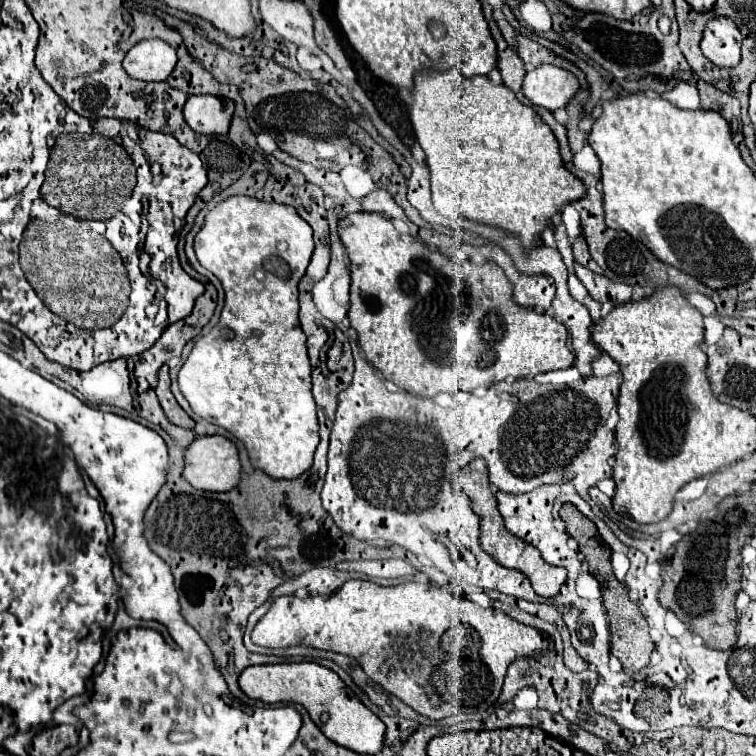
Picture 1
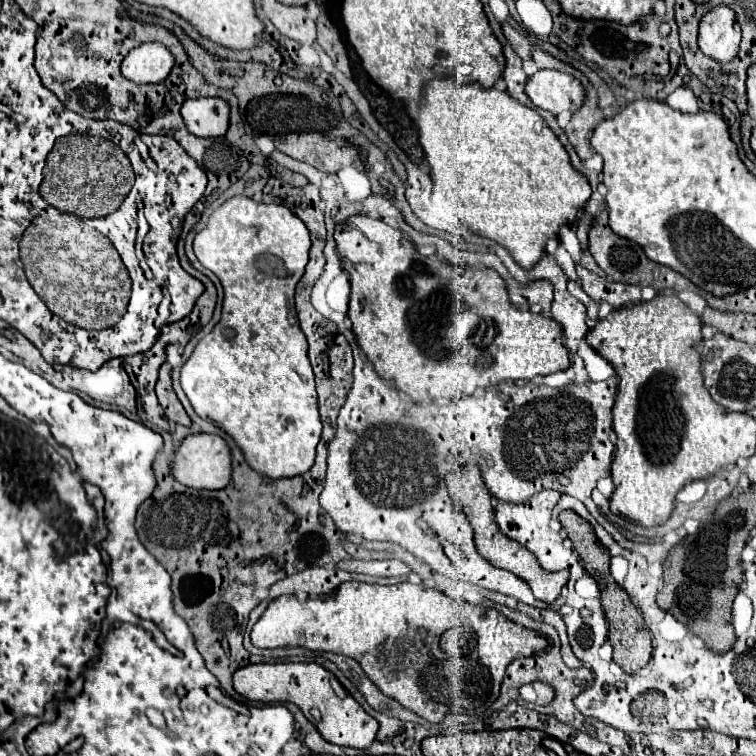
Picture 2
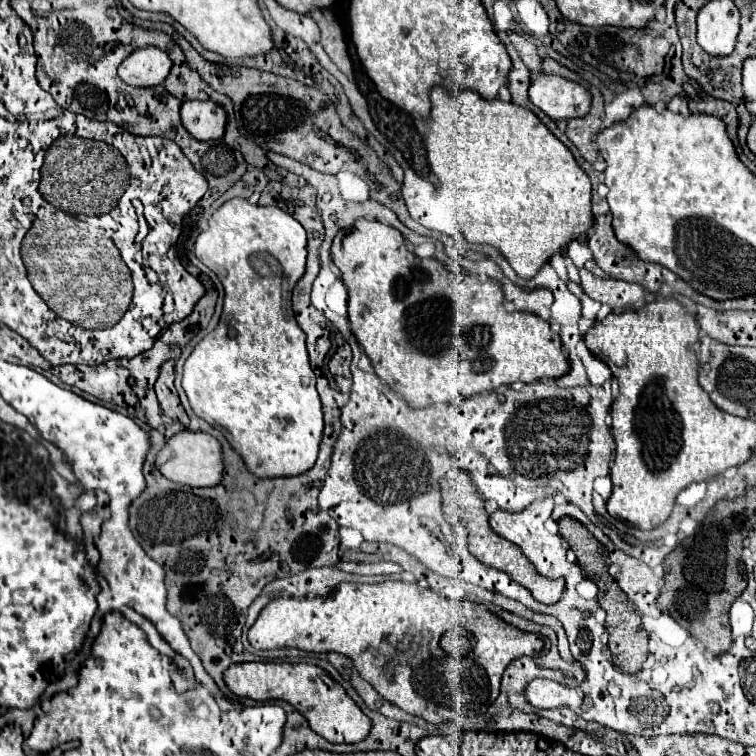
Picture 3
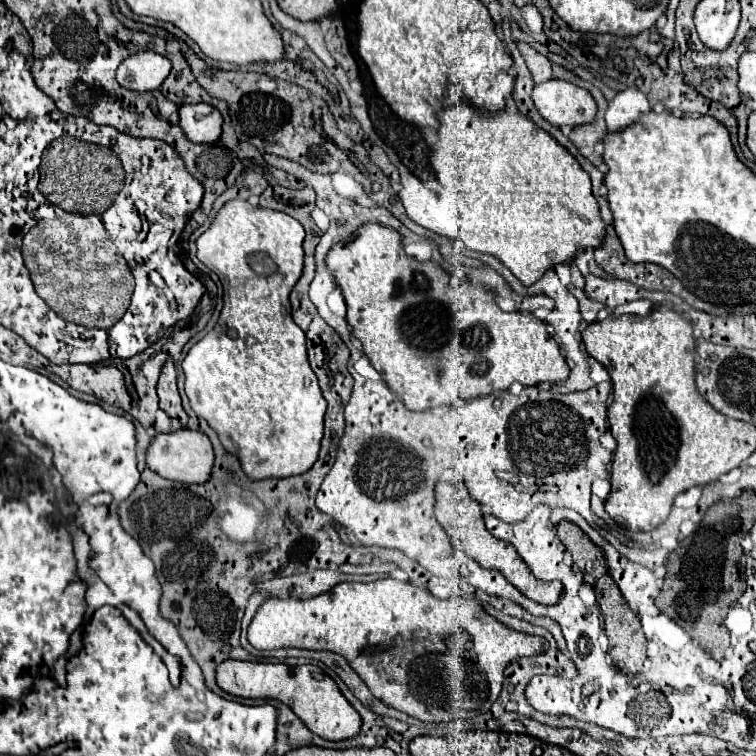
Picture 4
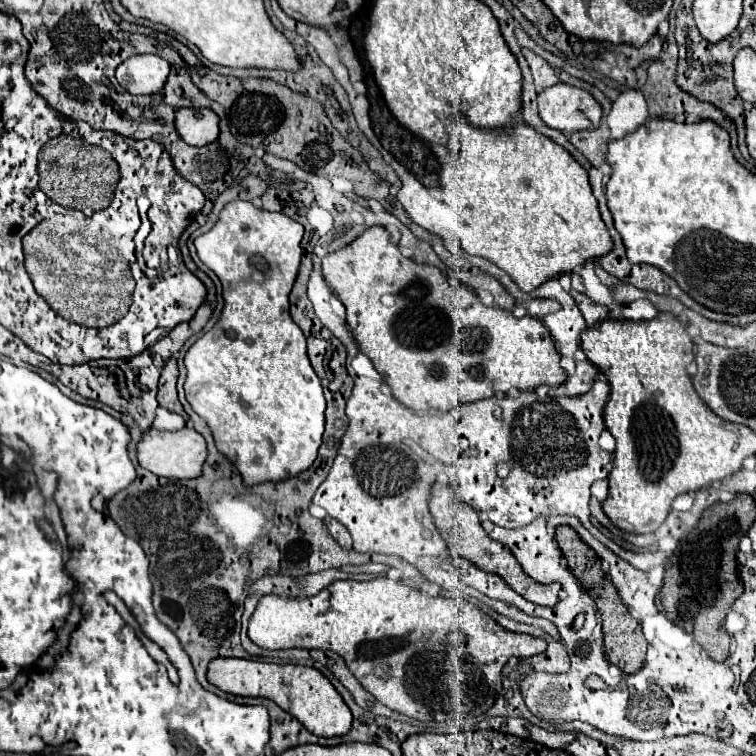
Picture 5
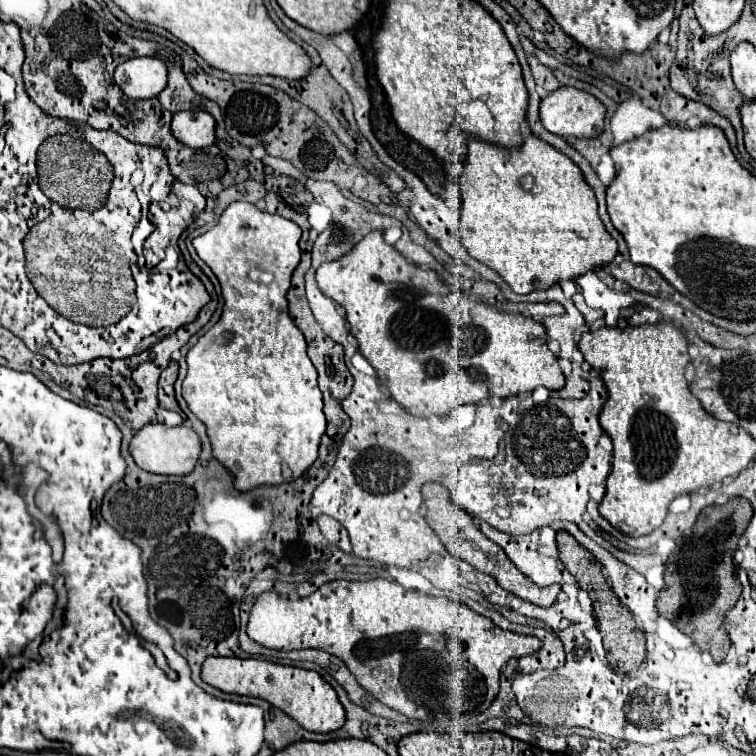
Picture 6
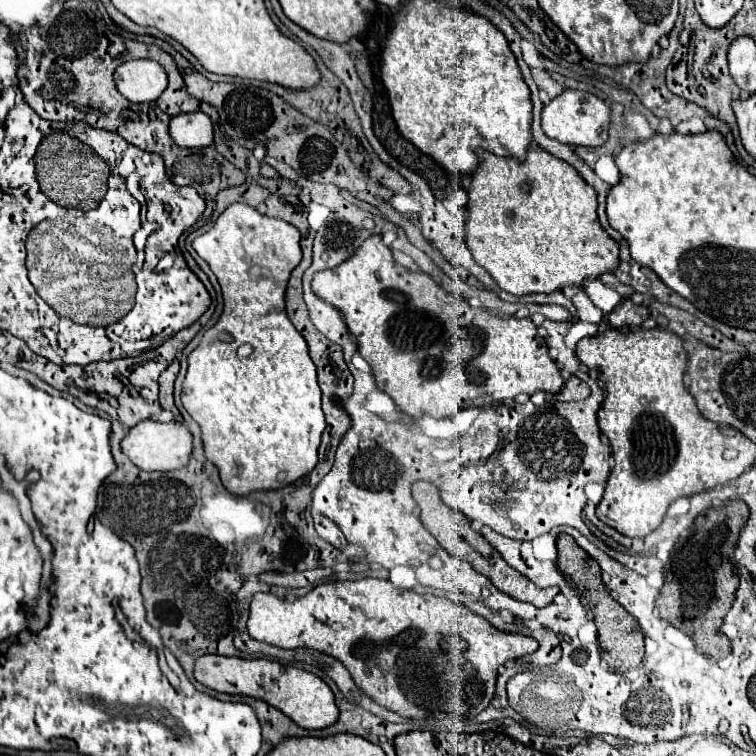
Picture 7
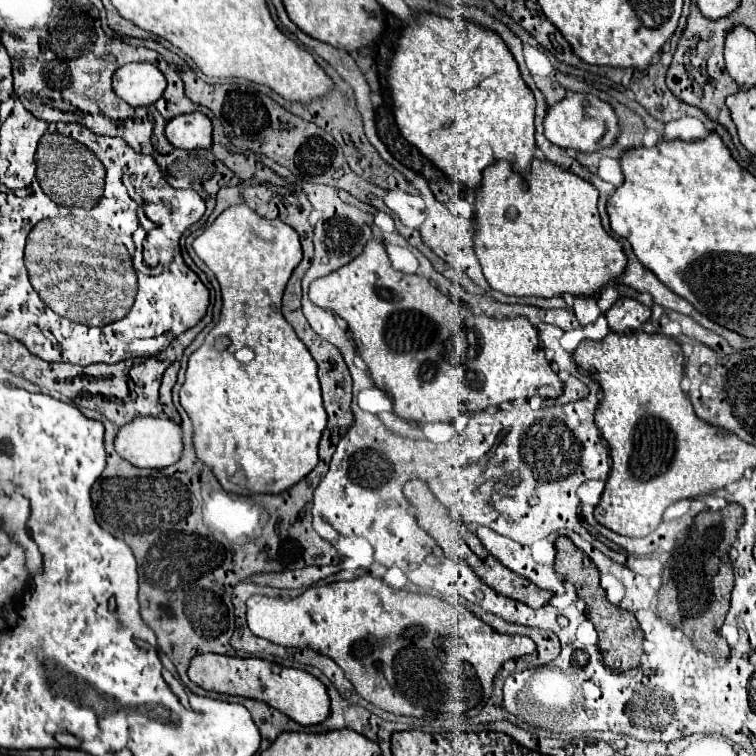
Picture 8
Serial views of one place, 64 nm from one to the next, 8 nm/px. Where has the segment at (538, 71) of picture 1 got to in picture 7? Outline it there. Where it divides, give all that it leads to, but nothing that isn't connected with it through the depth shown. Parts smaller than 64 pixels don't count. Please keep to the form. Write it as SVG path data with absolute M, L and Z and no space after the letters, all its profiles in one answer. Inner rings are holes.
M564 90L560 96L552 98L542 108L542 130L548 138L554 138L562 144L570 146L598 146L608 140L608 124L610 124L610 108L604 100L596 98L590 92Z

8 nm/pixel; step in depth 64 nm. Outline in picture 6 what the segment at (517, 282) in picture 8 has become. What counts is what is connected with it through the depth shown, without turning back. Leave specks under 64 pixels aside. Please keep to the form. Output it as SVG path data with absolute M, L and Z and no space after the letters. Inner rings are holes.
M532 132L524 136L520 146L514 148L480 142L478 138L468 138L466 146L466 160L460 164L460 172L450 180L450 184L456 184L462 194L458 234L468 254L496 270L514 292L528 294L534 290L544 290L564 278L574 280L580 274L604 266L614 258L618 244L606 232L598 216L596 196L584 180L582 170L566 154L540 140ZM524 176L534 178L534 186L530 190L524 190L520 184Z

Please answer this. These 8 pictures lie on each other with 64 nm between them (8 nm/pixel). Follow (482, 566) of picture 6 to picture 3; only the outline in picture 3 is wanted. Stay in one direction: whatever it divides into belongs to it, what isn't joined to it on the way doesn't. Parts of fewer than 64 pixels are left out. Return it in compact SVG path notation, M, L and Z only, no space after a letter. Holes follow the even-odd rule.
M458 470L458 474L448 480L448 478L442 478L440 480L440 486L442 486L442 496L444 496L444 512L446 512L446 518L454 524L456 520L462 520L462 524L466 526L468 530L468 548L470 552L482 560L486 566L492 566L492 568L498 568L502 572L506 572L512 580L516 580L518 584L522 584L524 588L528 588L532 592L532 596L536 600L540 600L542 604L556 604L562 590L564 590L564 580L548 580L546 576L538 574L534 564L530 564L526 560L526 556L520 552L520 548L516 548L512 542L508 542L506 538L498 536L492 528L490 528L490 520L488 520L488 512L484 508L484 500L482 496L478 496L478 490L474 488L474 482L470 480L470 474L466 470Z

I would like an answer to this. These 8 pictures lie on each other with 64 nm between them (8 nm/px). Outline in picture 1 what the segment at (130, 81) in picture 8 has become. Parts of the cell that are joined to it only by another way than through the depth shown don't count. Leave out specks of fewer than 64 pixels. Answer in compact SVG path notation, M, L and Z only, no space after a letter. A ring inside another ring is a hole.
M148 38L128 50L124 58L124 70L136 80L160 82L170 76L176 62L178 54L170 44L160 38Z

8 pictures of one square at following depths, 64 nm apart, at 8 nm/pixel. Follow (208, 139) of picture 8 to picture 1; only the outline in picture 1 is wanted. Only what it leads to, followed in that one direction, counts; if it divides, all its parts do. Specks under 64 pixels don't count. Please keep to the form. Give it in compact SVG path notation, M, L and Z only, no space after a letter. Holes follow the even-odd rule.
M188 96L184 118L198 134L228 134L234 114L234 102L220 96Z

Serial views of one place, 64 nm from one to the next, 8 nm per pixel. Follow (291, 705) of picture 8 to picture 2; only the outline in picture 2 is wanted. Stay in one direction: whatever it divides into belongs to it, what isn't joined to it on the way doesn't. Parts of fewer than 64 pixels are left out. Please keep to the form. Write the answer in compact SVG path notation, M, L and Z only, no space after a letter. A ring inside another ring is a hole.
M284 662L284 664L250 664L234 672L234 690L248 700L256 702L294 702L302 708L304 716L320 730L320 734L338 746L366 750L376 740L378 720L372 718L350 694L338 696L330 686L334 674L316 662Z

